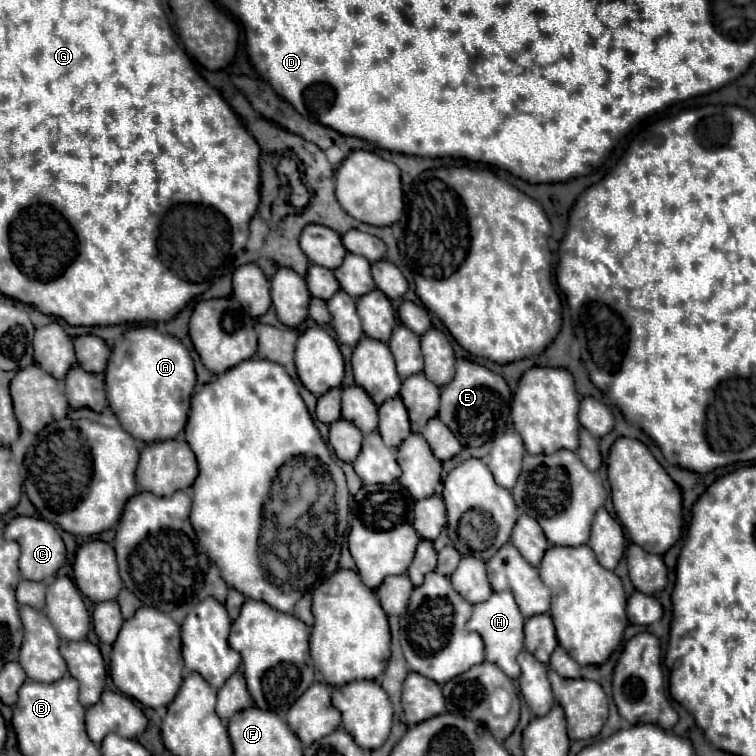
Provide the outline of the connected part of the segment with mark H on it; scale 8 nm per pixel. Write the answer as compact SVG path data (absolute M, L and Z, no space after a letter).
M510 591L492 593L492 597L488 601L474 605L474 613L466 627L468 627L468 631L480 633L480 637L486 645L486 661L498 665L510 679L520 677L520 665L518 665L516 657L524 649L524 617Z

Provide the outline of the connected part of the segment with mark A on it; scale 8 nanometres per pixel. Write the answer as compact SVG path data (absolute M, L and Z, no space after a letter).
M152 327L130 329L128 333L124 333L122 339L116 343L106 367L106 391L108 391L110 409L120 419L120 425L132 437L144 443L176 439L180 435L188 419L190 397L192 397L194 385L196 385L196 373L194 373L194 365L188 355L188 349L180 343L180 339L172 335L164 335Z

